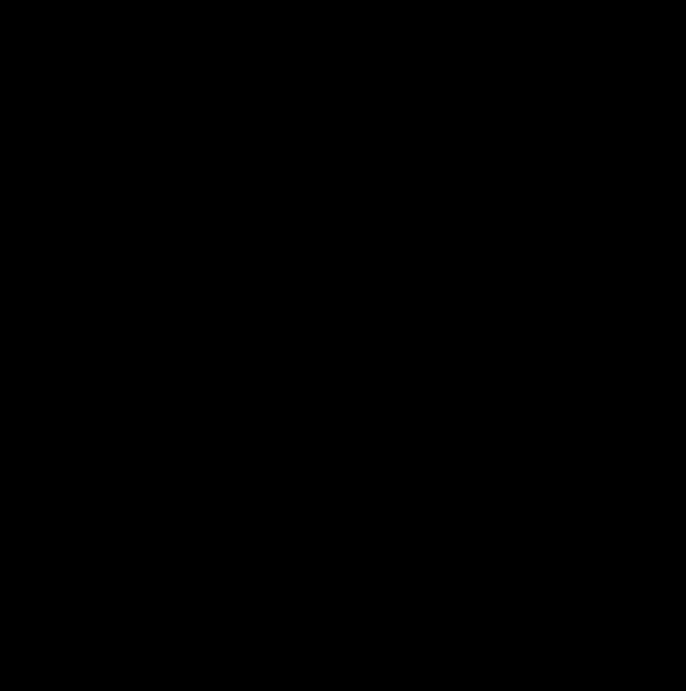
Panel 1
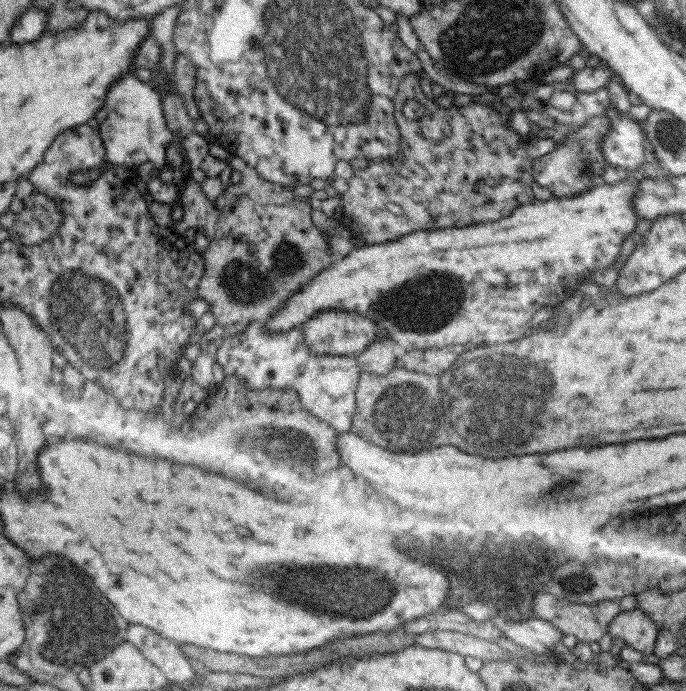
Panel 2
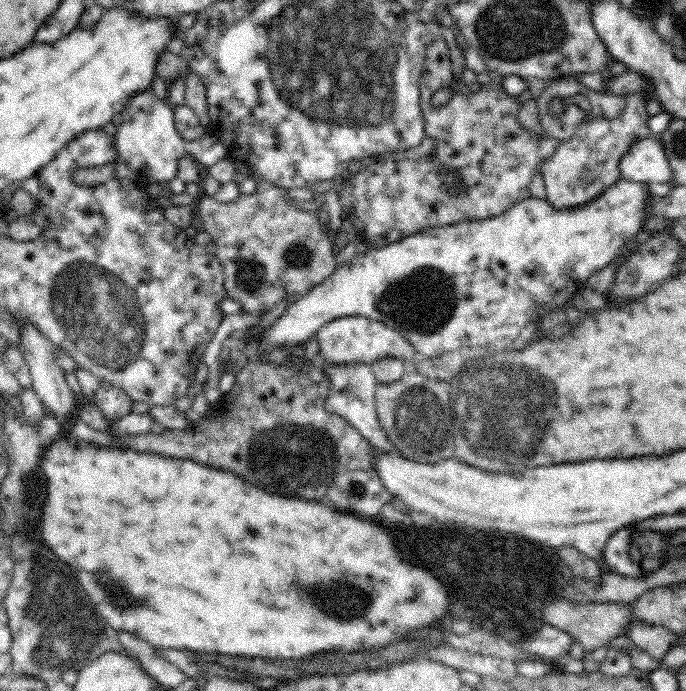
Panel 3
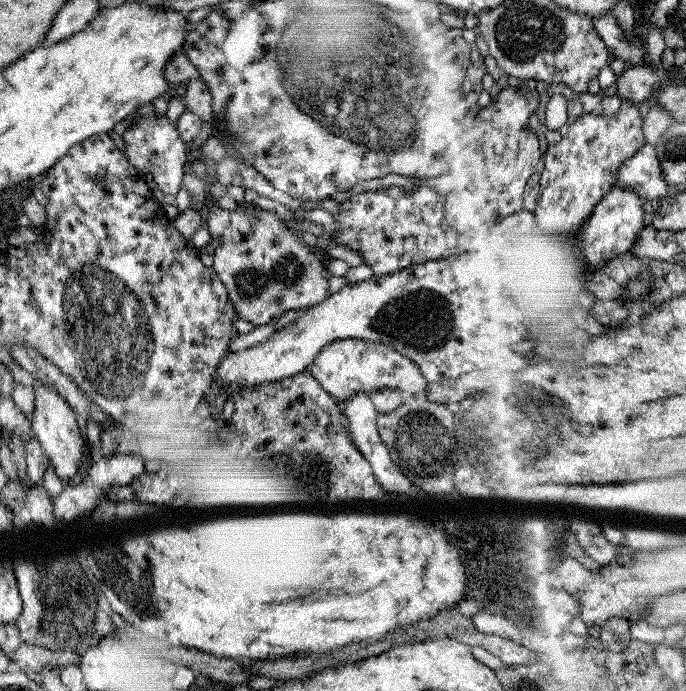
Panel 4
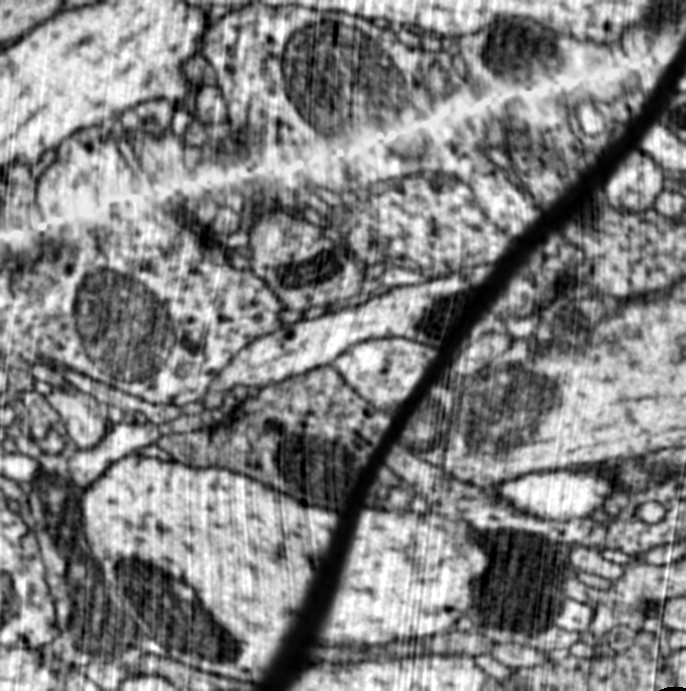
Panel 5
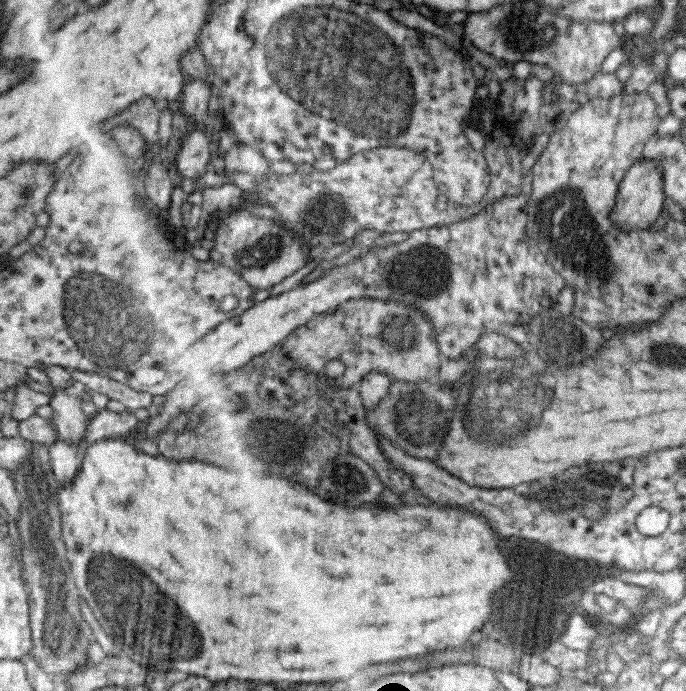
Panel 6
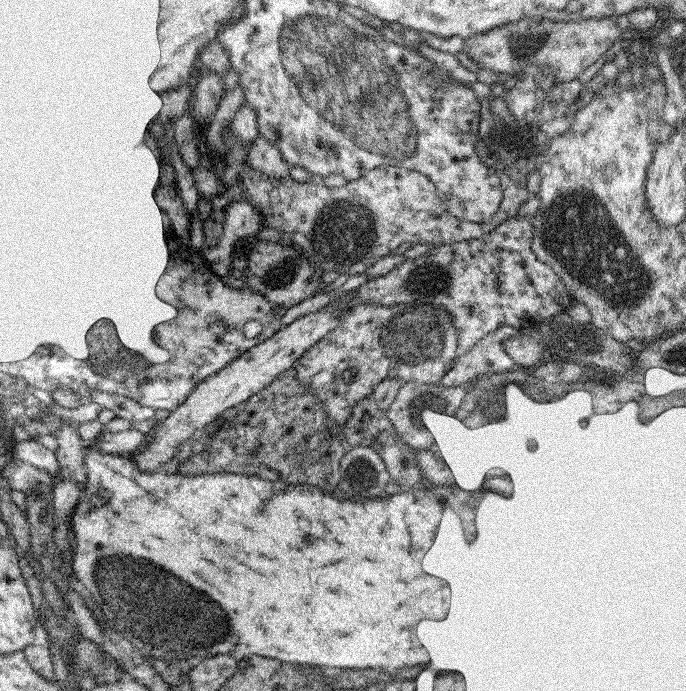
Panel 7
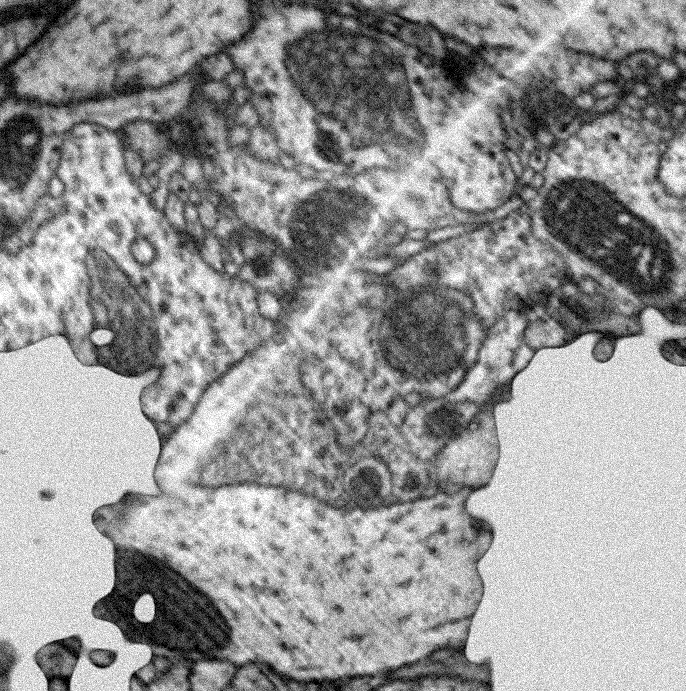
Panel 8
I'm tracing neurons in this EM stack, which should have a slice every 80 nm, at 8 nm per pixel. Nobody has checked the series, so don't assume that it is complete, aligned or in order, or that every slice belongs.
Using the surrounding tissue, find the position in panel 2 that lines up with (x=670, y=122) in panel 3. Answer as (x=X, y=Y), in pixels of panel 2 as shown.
(x=660, y=112)

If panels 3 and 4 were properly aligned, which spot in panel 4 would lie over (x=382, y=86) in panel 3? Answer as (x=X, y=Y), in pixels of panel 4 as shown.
(x=407, y=104)

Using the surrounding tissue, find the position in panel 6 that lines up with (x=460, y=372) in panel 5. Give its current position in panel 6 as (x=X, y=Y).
(x=456, y=367)

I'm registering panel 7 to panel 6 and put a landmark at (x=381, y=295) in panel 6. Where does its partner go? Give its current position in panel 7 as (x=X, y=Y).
(x=392, y=305)

